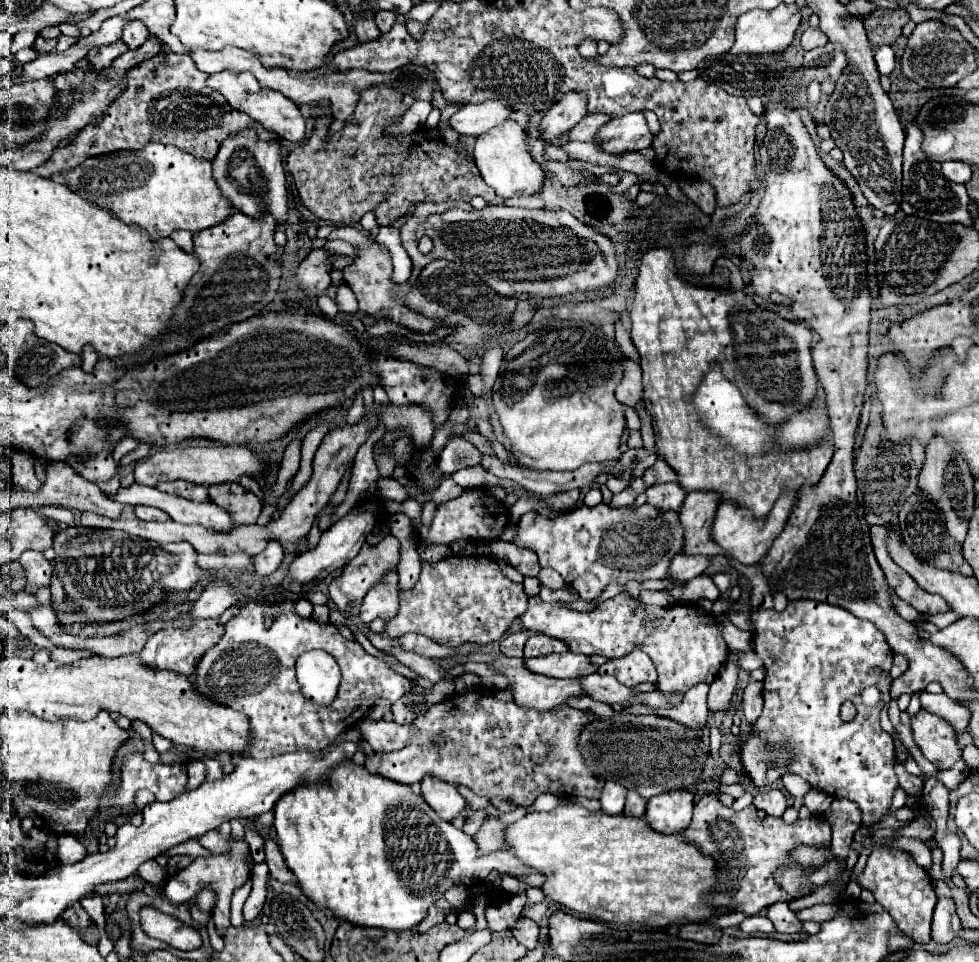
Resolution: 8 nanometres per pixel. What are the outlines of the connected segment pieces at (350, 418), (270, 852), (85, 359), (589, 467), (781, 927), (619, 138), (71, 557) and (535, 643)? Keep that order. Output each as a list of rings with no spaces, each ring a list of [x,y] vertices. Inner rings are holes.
[[[358,395],[356,399],[354,399],[354,403],[352,403],[352,407],[348,409],[346,421],[350,425],[356,425],[356,423],[360,423],[360,417],[364,415],[364,401],[362,401],[362,397]]]
[[[274,841],[266,843],[266,865],[270,869],[270,875],[276,877],[280,883],[296,883],[296,875],[288,869],[288,865]]]
[[[84,347],[84,353],[82,353],[82,369],[88,371],[88,373],[92,373],[94,367],[96,367],[96,363],[98,363],[96,351],[92,347]]]
[[[482,457],[482,467],[494,473],[496,477],[512,479],[520,483],[522,487],[526,487],[528,491],[538,493],[538,495],[552,495],[552,493],[560,493],[568,489],[590,487],[596,475],[600,475],[604,469],[600,463],[586,463],[576,471],[564,471],[564,473],[532,471],[532,469],[524,469],[524,467],[510,465],[510,463],[502,465],[498,457]]]
[[[774,903],[768,907],[768,919],[774,923],[778,933],[800,933],[802,921],[790,911],[788,903]]]
[[[628,113],[622,119],[606,121],[596,133],[596,145],[604,153],[620,155],[650,147],[653,137],[642,113]]]
[[[82,525],[62,527],[54,535],[54,563],[58,569],[58,577],[64,583],[66,595],[82,609],[82,617],[90,623],[112,623],[132,617],[134,613],[144,613],[152,609],[160,599],[162,593],[182,593],[192,589],[206,571],[196,567],[196,549],[186,543],[166,543],[156,545],[152,541],[144,541],[140,537],[130,537],[124,531],[104,531],[104,529],[88,529]]]
[[[532,633],[526,647],[524,647],[524,657],[542,657],[542,655],[550,655],[550,653],[566,653],[568,645],[562,639],[554,639],[542,633]]]

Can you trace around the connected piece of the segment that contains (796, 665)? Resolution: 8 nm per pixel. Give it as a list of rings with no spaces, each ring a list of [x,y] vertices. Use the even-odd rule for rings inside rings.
[[[796,599],[788,603],[784,611],[756,611],[750,619],[756,625],[754,651],[764,661],[766,679],[762,715],[756,719],[748,735],[740,739],[740,761],[746,777],[756,787],[768,787],[784,773],[794,773],[804,777],[818,791],[832,797],[852,799],[862,809],[864,825],[880,821],[898,787],[898,777],[894,773],[894,741],[892,735],[880,727],[880,711],[884,703],[890,701],[890,667],[894,657],[894,653],[890,655],[884,635],[870,621],[858,619],[842,607],[814,599]],[[870,685],[876,685],[882,693],[882,701],[876,707],[866,707],[862,703],[862,691]],[[844,701],[852,701],[858,709],[856,719],[850,723],[844,723],[838,715]]]

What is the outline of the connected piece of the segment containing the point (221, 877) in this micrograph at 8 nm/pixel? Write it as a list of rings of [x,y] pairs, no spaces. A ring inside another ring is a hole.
[[[232,839],[232,853],[230,855],[208,855],[208,857],[194,859],[192,865],[188,865],[186,869],[178,871],[174,877],[168,879],[168,883],[164,887],[164,895],[170,899],[170,903],[180,905],[180,903],[186,903],[186,899],[194,899],[202,889],[214,891],[216,909],[212,913],[212,919],[214,919],[218,935],[224,937],[226,929],[230,927],[230,899],[232,899],[232,893],[234,893],[234,889],[242,887],[248,879],[248,871],[250,871],[248,863],[246,863],[248,855],[250,855],[248,845],[244,841],[234,841]]]

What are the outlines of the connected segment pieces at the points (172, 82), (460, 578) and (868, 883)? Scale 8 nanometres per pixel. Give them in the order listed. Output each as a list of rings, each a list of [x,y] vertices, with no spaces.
[[[162,43],[162,51],[150,61],[140,63],[136,69],[128,73],[126,85],[128,89],[108,107],[102,123],[88,125],[76,141],[66,147],[58,147],[52,157],[40,167],[32,169],[32,173],[50,179],[52,175],[70,171],[84,163],[84,159],[114,153],[114,151],[134,151],[142,149],[152,141],[160,141],[166,145],[176,145],[178,149],[188,151],[194,157],[212,161],[220,143],[236,131],[256,127],[262,139],[272,139],[270,131],[266,133],[256,121],[248,119],[248,115],[234,111],[228,107],[226,99],[206,87],[206,77],[202,71],[196,71],[190,55],[174,53]]]
[[[450,555],[436,563],[422,561],[422,573],[416,585],[400,591],[400,617],[398,635],[420,633],[436,643],[456,647],[466,641],[492,643],[498,641],[514,619],[524,615],[528,597],[520,583],[510,581],[494,559],[484,555],[460,557]]]
[[[876,841],[862,873],[860,875],[850,873],[850,879],[854,879],[862,889],[874,893],[876,901],[892,915],[894,923],[902,933],[914,937],[916,943],[930,943],[930,923],[932,909],[936,907],[936,893],[928,871],[918,867],[912,855],[900,849],[884,847],[882,841]]]

